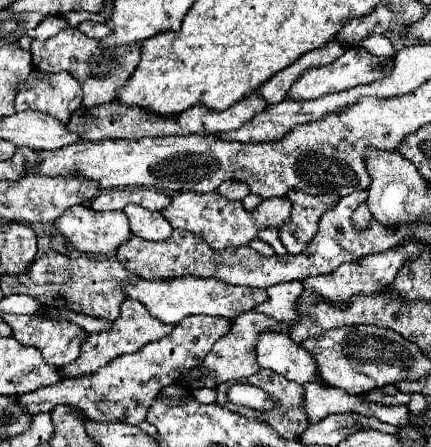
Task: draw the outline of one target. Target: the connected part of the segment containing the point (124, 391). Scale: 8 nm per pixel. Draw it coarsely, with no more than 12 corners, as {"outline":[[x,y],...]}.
{"outline":[[185,317],[97,373],[17,397],[29,413],[79,405],[139,425],[231,323]]}

